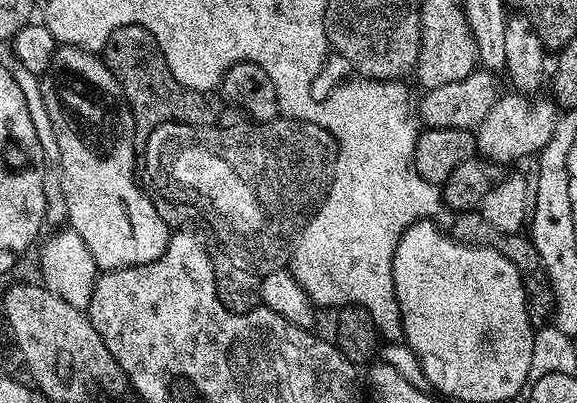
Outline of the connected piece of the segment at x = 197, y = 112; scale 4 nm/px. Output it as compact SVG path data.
M140 25L117 27L107 40L109 53L115 58L107 61L109 71L117 79L123 92L123 98L131 108L135 120L135 136L146 139L161 123L180 121L182 125L198 125L207 127L213 121L213 109L202 92L185 87L173 79L173 71L169 71L169 63L165 63L165 55L161 55L161 47L157 47L157 39L147 33Z

